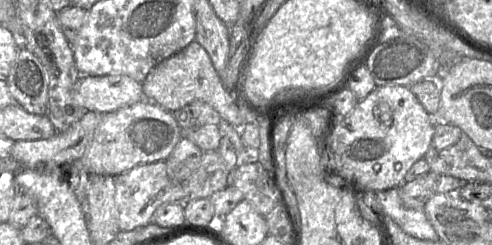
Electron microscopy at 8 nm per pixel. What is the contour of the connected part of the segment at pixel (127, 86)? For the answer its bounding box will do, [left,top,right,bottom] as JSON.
[74,75,145,112]

